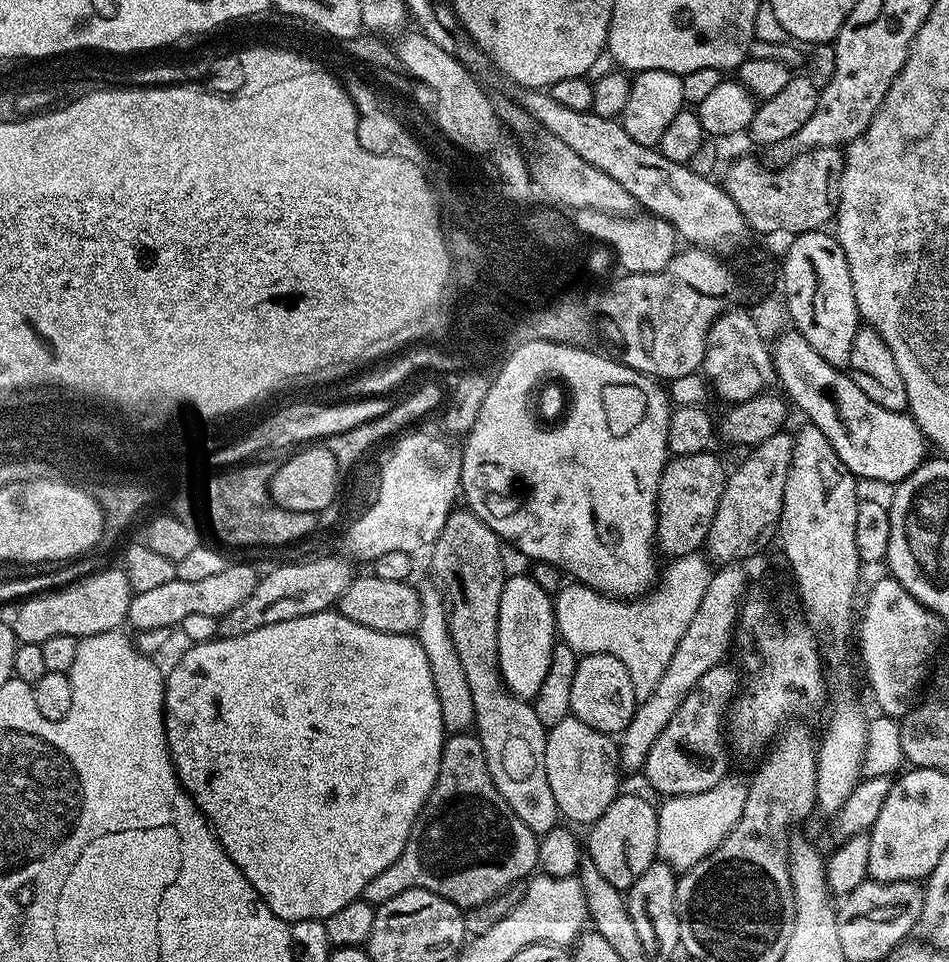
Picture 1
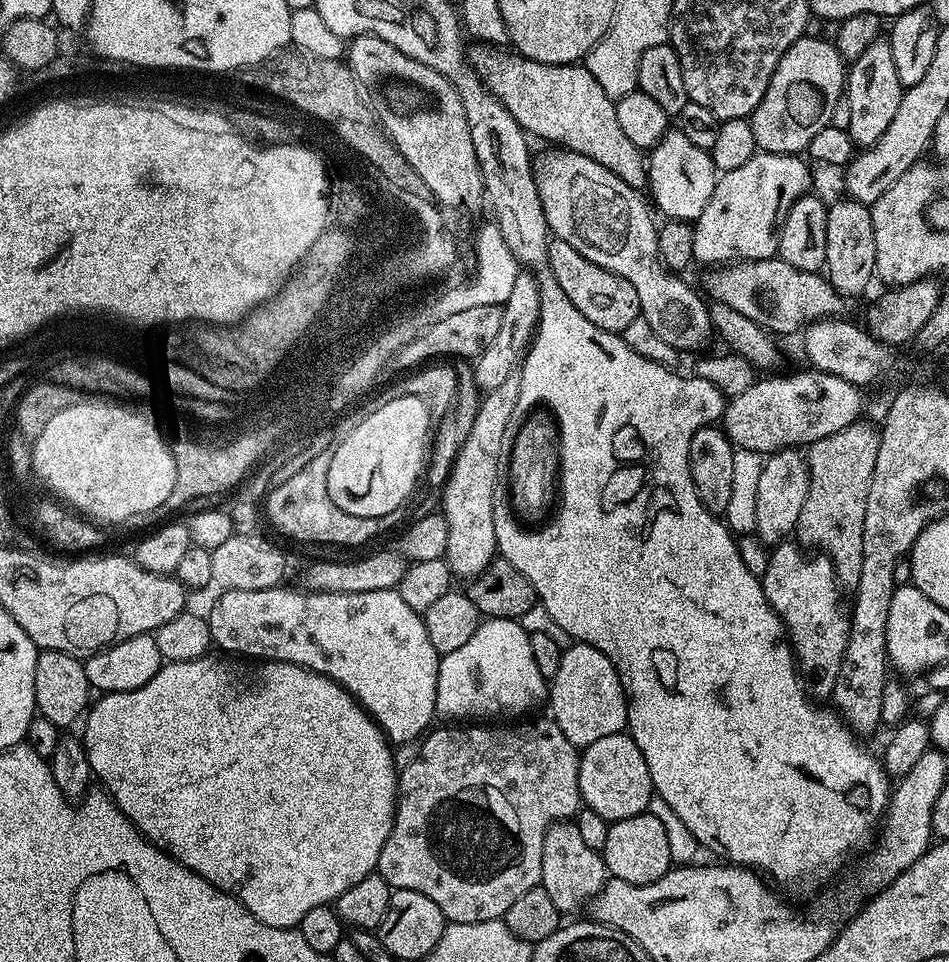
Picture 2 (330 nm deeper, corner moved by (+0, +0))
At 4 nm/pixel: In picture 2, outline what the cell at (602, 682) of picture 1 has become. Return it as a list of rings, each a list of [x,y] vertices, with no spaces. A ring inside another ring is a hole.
[[[574,642],[564,650],[562,662],[558,662],[558,674],[550,682],[547,703],[552,704],[550,716],[558,730],[578,750],[589,748],[598,738],[624,732],[628,726],[628,699],[624,697],[620,676],[610,658],[589,644]]]

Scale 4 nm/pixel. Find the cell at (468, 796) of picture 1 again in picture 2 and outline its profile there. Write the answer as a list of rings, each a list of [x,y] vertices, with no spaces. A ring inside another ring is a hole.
[[[528,720],[512,722],[509,728],[496,728],[500,726],[448,726],[452,728],[440,728],[429,731],[423,737],[424,745],[420,753],[401,767],[398,772],[398,791],[396,793],[396,816],[392,819],[392,829],[386,838],[386,842],[380,851],[380,857],[376,867],[382,878],[386,878],[388,885],[402,890],[414,890],[418,894],[426,894],[438,910],[442,910],[445,921],[453,924],[462,922],[486,922],[487,920],[501,919],[510,906],[526,890],[537,887],[542,874],[542,842],[546,842],[548,827],[557,822],[568,822],[575,817],[582,807],[580,791],[578,790],[578,766],[580,765],[580,752],[558,730],[555,720]]]

